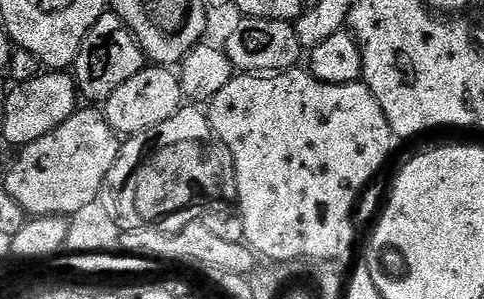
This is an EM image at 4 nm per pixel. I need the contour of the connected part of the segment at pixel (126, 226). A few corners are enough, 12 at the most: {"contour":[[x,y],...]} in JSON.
{"contour":[[207,111],[121,143],[100,195],[122,232],[177,232],[237,197]]}

